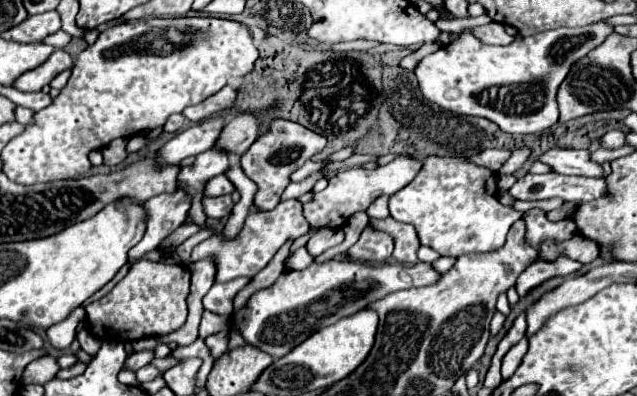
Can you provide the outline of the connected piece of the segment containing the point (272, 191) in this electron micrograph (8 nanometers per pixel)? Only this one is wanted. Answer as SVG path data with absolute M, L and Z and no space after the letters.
M273 120L269 130L265 134L261 134L261 138L257 138L257 142L253 142L253 146L249 146L249 150L241 156L241 162L239 162L243 172L257 184L253 206L263 212L273 210L281 202L281 194L287 188L287 184L291 182L289 176L299 166L303 166L309 158L319 154L325 148L325 144L327 144L327 138L307 130L305 126L301 126L297 122Z

